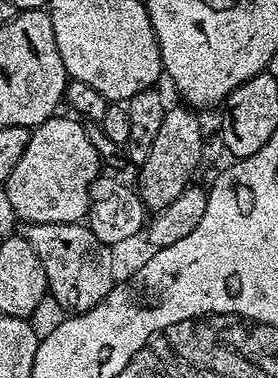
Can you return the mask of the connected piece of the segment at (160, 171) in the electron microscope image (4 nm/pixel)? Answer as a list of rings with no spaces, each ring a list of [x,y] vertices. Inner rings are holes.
[[[187,105],[168,106],[164,119],[161,121],[161,129],[157,133],[156,139],[153,141],[153,149],[149,149],[149,157],[145,157],[145,161],[138,168],[139,184],[137,190],[140,198],[148,212],[154,213],[165,209],[165,205],[170,205],[172,201],[177,201],[177,197],[181,197],[181,193],[185,188],[192,186],[195,170],[199,167],[199,162],[203,159],[203,127],[199,124],[199,119],[194,110]]]

